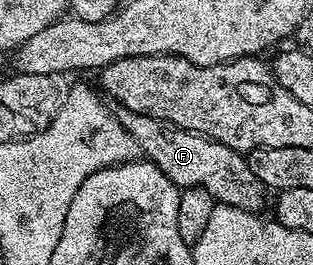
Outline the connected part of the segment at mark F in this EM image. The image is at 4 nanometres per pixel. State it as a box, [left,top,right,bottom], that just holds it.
[114,106,265,213]

